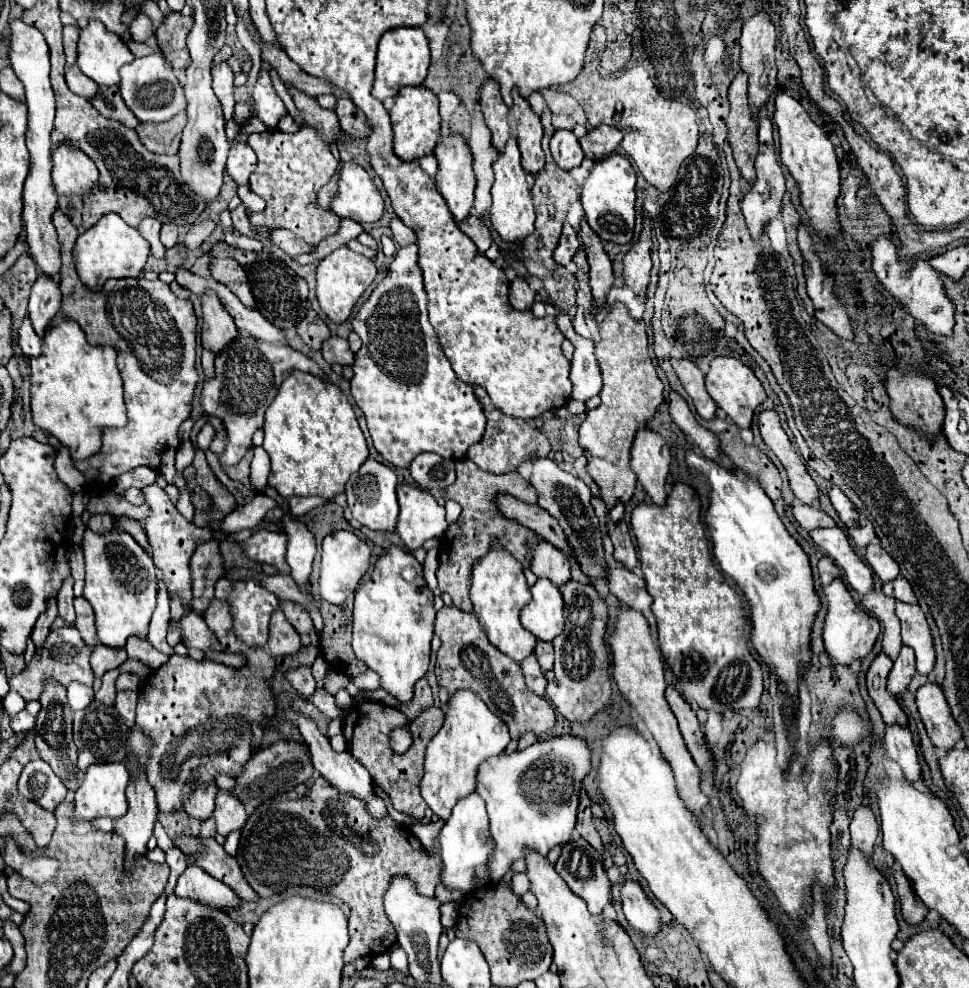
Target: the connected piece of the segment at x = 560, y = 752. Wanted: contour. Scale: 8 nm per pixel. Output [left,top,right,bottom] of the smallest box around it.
[477,735,591,883]

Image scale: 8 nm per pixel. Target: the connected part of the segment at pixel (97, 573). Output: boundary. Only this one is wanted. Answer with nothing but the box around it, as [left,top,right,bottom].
[83,529,157,647]

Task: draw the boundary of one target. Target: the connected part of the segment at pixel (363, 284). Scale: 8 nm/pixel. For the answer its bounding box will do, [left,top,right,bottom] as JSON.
[317,245,377,323]

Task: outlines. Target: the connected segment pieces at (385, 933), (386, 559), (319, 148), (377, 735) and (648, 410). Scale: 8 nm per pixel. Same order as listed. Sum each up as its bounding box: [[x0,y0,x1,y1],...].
[[235,777,441,963],[353,545,433,701],[247,127,341,247],[343,699,443,819],[579,303,663,509]]

